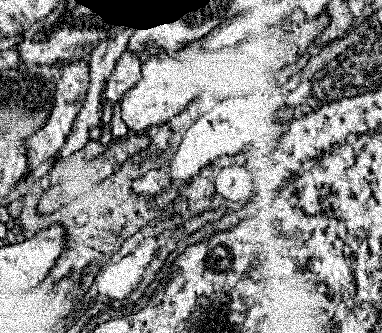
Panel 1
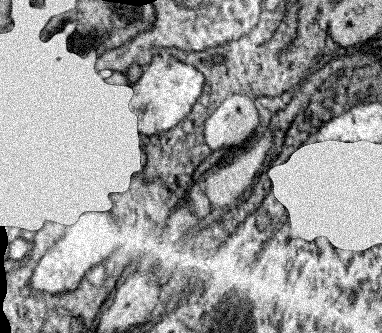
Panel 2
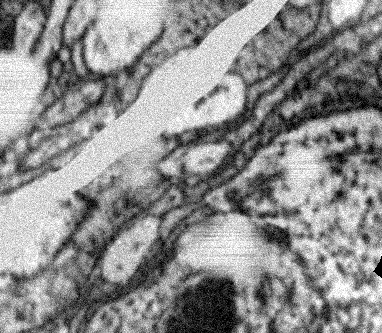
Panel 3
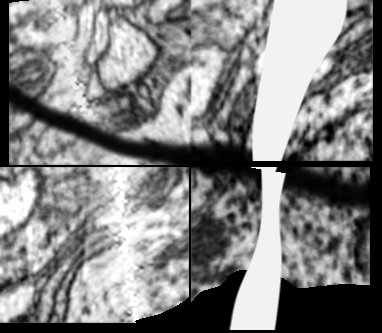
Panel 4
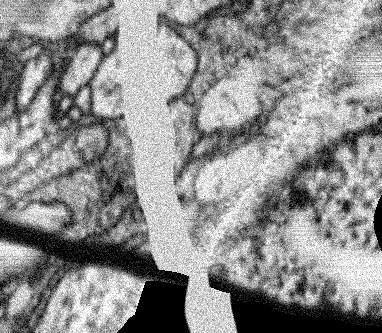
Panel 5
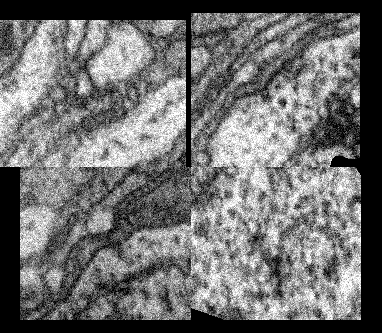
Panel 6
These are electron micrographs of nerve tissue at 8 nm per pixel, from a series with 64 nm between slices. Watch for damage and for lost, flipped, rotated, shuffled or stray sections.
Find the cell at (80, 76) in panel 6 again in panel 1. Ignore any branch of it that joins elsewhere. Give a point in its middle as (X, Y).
(119, 129)

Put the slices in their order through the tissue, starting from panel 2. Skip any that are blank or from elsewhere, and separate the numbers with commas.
2, 5, 3, 1, 4, 6

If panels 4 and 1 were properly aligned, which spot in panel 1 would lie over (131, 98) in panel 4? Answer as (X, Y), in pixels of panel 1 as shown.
(149, 133)

